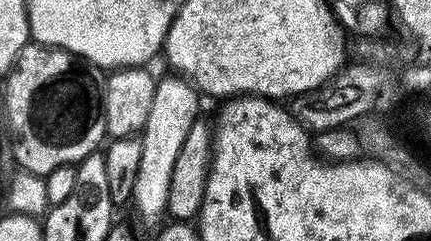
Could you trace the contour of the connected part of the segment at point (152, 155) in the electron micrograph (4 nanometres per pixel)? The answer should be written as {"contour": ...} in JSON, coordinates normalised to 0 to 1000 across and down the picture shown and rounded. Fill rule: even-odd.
{"contour":[[[371,320],[362,336],[355,448],[346,448],[346,498],[336,498],[327,544],[327,697],[318,697],[318,747],[304,822],[332,921],[360,921],[378,884],[390,884],[404,685],[439,539],[466,473],[462,378],[432,324],[394,320]]]}

